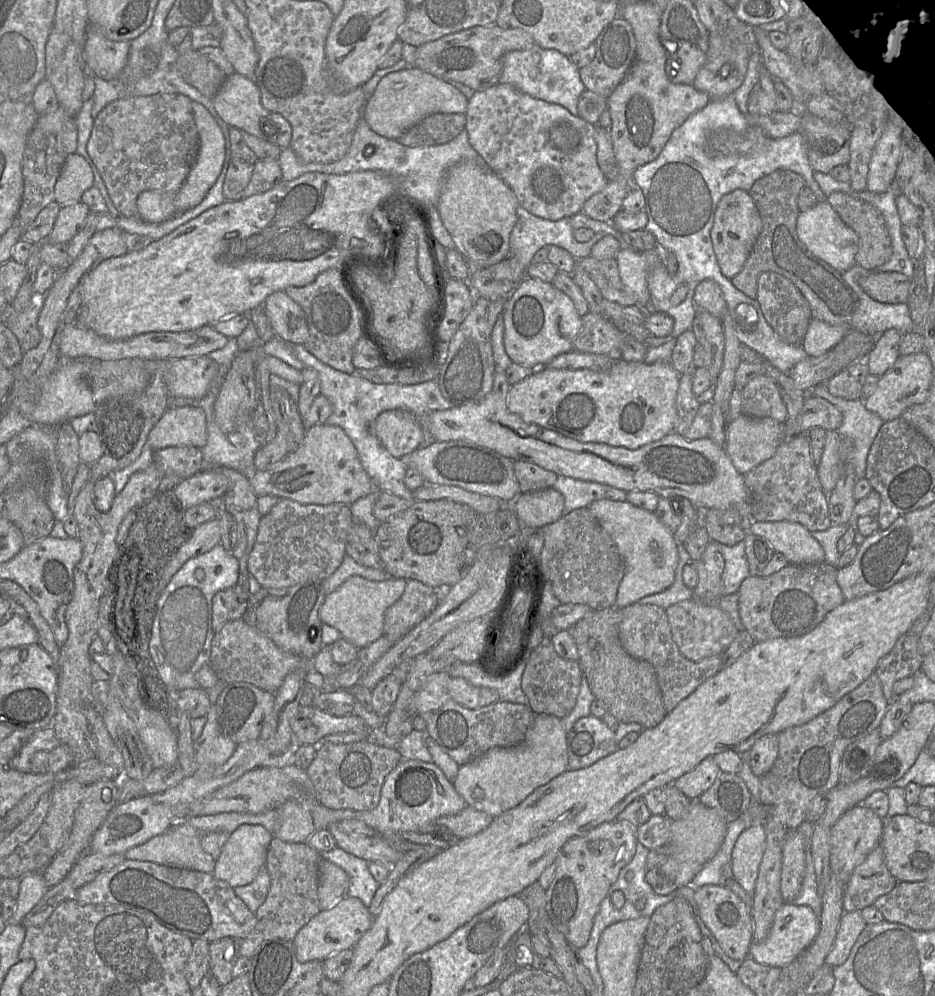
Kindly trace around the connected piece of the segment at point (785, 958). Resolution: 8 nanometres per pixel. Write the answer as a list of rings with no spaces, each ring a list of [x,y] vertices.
[[[784,903],[776,912],[770,932],[765,940],[753,942],[749,957],[759,964],[784,968],[800,956],[819,933],[819,917],[808,906]]]

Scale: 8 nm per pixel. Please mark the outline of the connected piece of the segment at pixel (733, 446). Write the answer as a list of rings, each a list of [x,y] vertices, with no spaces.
[[[739,415],[729,423],[725,450],[742,475],[770,459],[787,440],[784,423]]]

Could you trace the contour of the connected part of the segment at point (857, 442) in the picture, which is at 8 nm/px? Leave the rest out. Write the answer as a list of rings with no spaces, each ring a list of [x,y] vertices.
[[[826,383],[815,386],[813,395],[826,399],[842,412],[843,422],[837,431],[842,438],[853,441],[853,450],[845,463],[853,466],[856,480],[865,478],[868,453],[884,420],[866,408],[863,398],[848,400],[834,396]]]

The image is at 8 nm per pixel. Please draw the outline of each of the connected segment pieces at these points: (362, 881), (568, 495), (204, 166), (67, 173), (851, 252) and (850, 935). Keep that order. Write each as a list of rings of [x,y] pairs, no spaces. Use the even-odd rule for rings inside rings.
[[[336,846],[334,849],[319,853],[335,865],[341,867],[349,876],[349,887],[346,896],[360,899],[369,907],[380,884],[374,879],[368,868],[368,862]]]
[[[558,476],[553,486],[565,500],[563,515],[578,508],[586,508],[601,499],[626,501],[627,492],[606,484],[588,482],[565,476]]]
[[[192,101],[192,110],[195,125],[199,135],[199,151],[184,184],[177,193],[166,193],[158,190],[146,190],[140,193],[137,206],[142,219],[159,223],[198,205],[220,175],[225,159],[226,141],[224,134],[216,120],[205,106],[197,101]]]
[[[77,152],[70,154],[62,167],[54,188],[54,202],[60,205],[81,200],[83,194],[94,186],[91,164]]]
[[[827,200],[819,201],[814,207],[800,212],[797,233],[810,252],[839,272],[845,272],[856,264],[855,255],[858,251],[859,238]]]
[[[860,911],[844,912],[837,929],[833,947],[825,958],[825,964],[831,967],[844,964],[866,925]]]

